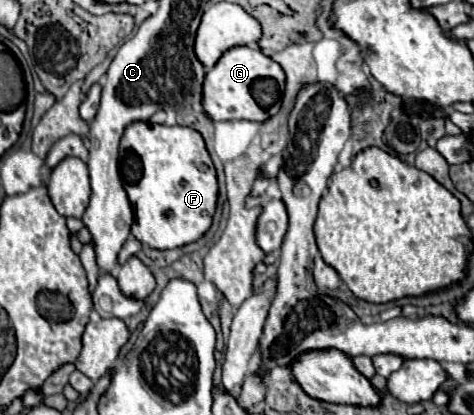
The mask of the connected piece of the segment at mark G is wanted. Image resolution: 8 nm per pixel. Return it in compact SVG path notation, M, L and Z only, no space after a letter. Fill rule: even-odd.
M233 47L223 53L211 71L205 75L203 107L213 121L265 121L281 107L285 91L285 73L279 63L263 55L259 47Z

